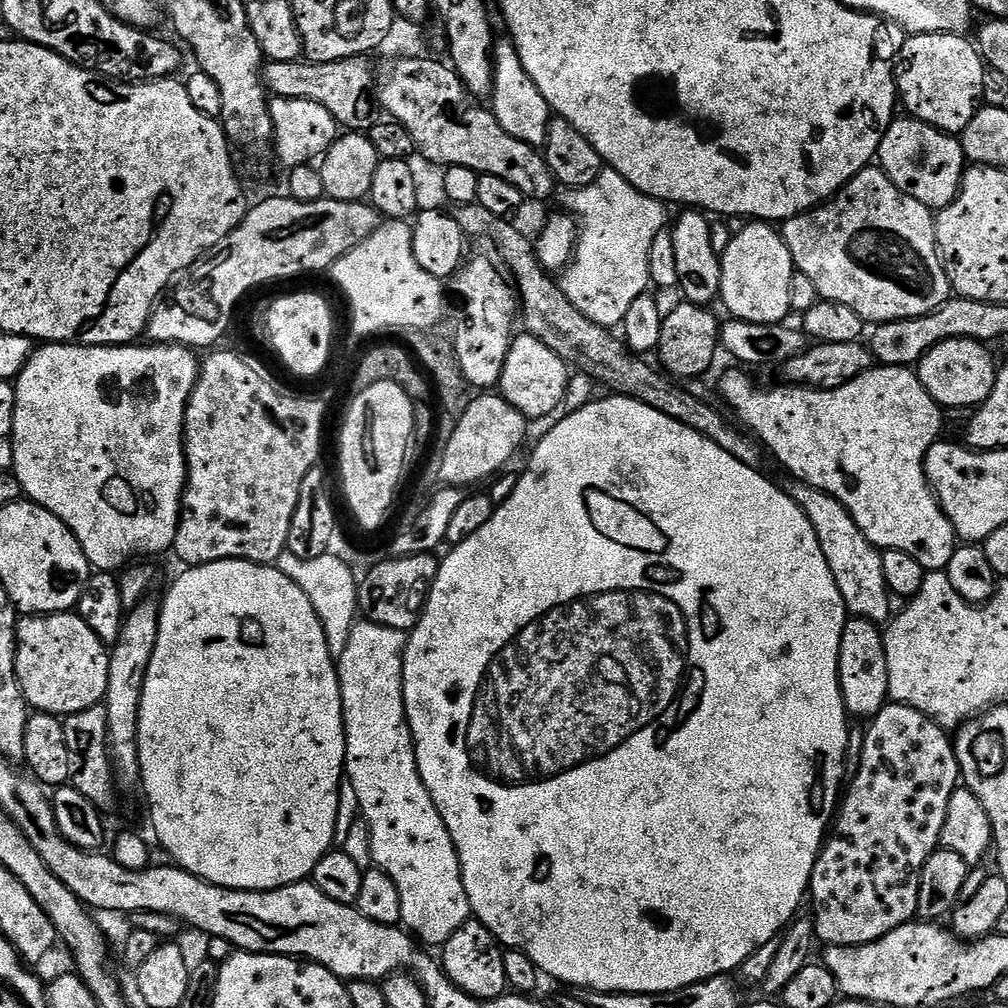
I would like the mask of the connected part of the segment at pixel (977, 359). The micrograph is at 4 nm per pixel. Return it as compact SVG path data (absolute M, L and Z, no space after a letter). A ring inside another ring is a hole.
M947 340L938 346L931 348L926 355L920 359L918 365L918 375L922 386L931 396L936 399L937 404L944 408L954 406L972 406L977 407L984 403L984 400L994 390L998 364L992 361L992 356L987 352L985 345L978 340Z

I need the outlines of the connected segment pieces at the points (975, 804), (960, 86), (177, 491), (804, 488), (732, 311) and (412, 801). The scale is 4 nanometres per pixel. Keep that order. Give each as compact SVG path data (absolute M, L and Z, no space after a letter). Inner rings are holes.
M889 702L885 704L878 715L871 717L864 734L864 749L860 752L860 769L856 775L851 777L849 786L842 796L842 803L838 808L838 815L834 820L834 827L827 837L826 843L820 853L819 862L814 866L812 871L812 882L810 885L810 904L812 900L811 919L816 926L815 939L821 940L824 946L858 946L859 944L869 944L894 930L898 926L909 923L916 916L916 907L918 906L918 886L922 878L924 864L933 856L939 848L950 850L958 854L969 866L980 866L984 860L984 855L989 855L992 848L992 827L990 818L986 818L986 810L982 810L982 802L971 790L963 786L958 787L961 783L960 767L956 757L956 745L953 737L947 731L941 729L939 724L935 724L929 716L914 710L905 704Z
M912 34L900 48L894 65L899 103L907 115L934 126L939 132L959 134L981 107L986 65L979 47L964 34Z
M48 342L33 351L26 366L14 381L16 401L10 439L14 446L14 471L23 495L32 503L41 504L43 508L55 514L74 534L74 538L86 554L89 565L102 572L115 573L137 558L156 556L167 548L169 551L175 545L176 528L180 525L180 501L184 494L184 482L188 479L188 467L184 457L184 415L190 394L200 377L202 364L197 353L183 344L148 342L145 345L145 348L136 348L140 346L93 346Z
M795 478L789 481L789 484L786 484L786 491L793 502L804 511L806 518L810 518L814 534L818 534L818 546L822 546L822 554L826 554L826 566L830 566L830 574L834 574L838 590L842 590L842 598L848 607L849 617L883 625L890 616L890 593L886 586L886 574L882 574L884 552L874 547L866 538L866 534L858 530L858 522L854 522L846 506L838 502L838 498Z
M748 222L741 233L733 235L730 246L720 257L720 269L722 270L722 282L720 283L719 299L724 300L728 307L729 317L745 320L746 322L758 322L759 324L785 323L792 312L790 306L790 278L794 271L792 255L786 246L783 235L776 232L775 227L764 222Z
M361 619L350 630L346 650L342 650L338 657L346 734L344 767L347 783L352 784L354 794L358 794L360 816L363 823L364 820L368 823L368 832L372 835L371 863L384 871L398 888L401 899L399 923L414 934L421 945L443 946L450 934L470 919L472 907L470 898L466 898L460 859L450 838L450 830L446 830L446 822L442 822L442 814L438 814L438 806L434 806L430 790L426 790L426 782L422 782L422 774L418 774L416 747L404 705L404 649L407 646L405 633L370 620Z

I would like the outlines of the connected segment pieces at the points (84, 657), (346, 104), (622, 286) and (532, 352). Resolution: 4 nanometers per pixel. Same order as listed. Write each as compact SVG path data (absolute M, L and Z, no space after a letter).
M57 612L25 615L16 625L16 673L29 709L67 718L101 703L108 681L108 653L109 649L100 641L98 634L94 634L94 630L90 630L90 626L86 626L78 614Z
M367 55L351 56L345 60L314 64L308 60L291 60L290 62L267 61L261 68L262 83L266 90L275 97L294 98L318 102L326 106L341 129L367 133L374 123L374 89L378 76Z
M605 170L582 189L584 224L579 229L571 263L563 269L558 283L561 290L594 322L602 328L616 330L623 320L629 319L628 311L634 298L649 291L650 246L654 238L665 231L665 205L652 196L642 194L622 174Z
M527 332L513 337L512 344L504 359L498 390L508 404L523 414L524 418L535 422L554 413L562 404L570 384L569 365L540 339Z

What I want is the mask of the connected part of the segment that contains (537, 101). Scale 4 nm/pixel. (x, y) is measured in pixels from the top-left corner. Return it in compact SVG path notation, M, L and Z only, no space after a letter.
M497 39L492 54L492 91L490 93L490 110L496 115L498 126L510 134L510 138L518 138L518 142L526 142L531 148L543 149L548 133L548 124L554 113L548 107L546 98L542 98L542 90L534 86L530 74L526 74L526 66L522 66L522 58L518 58L518 50L511 39Z

